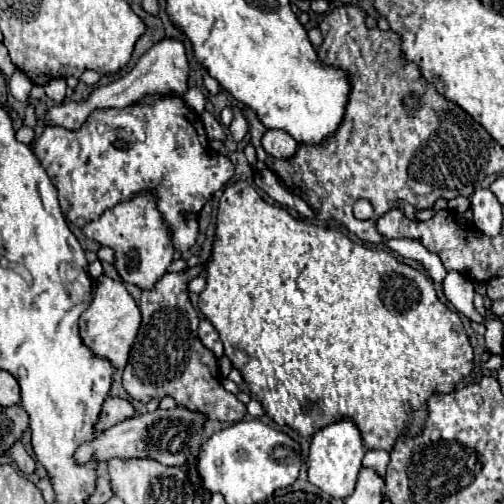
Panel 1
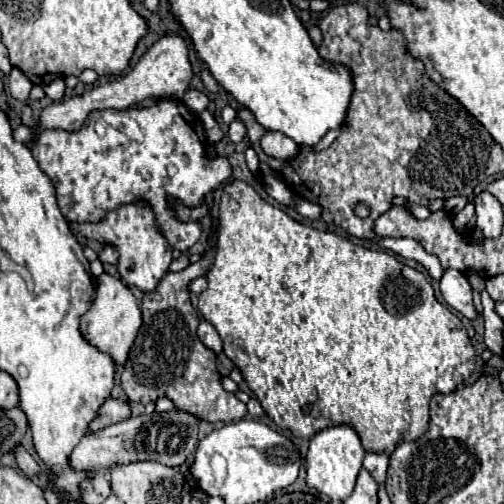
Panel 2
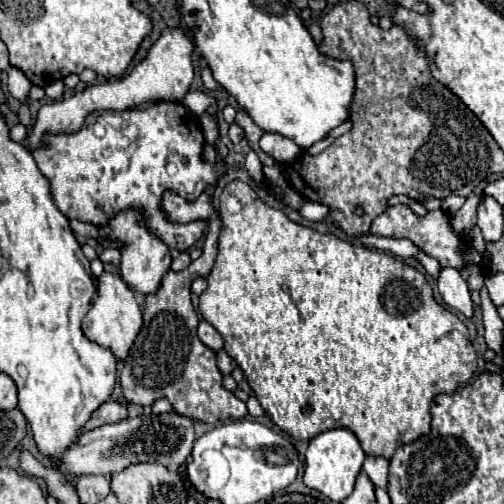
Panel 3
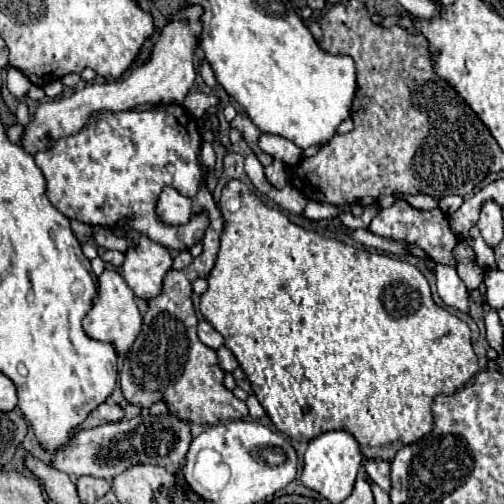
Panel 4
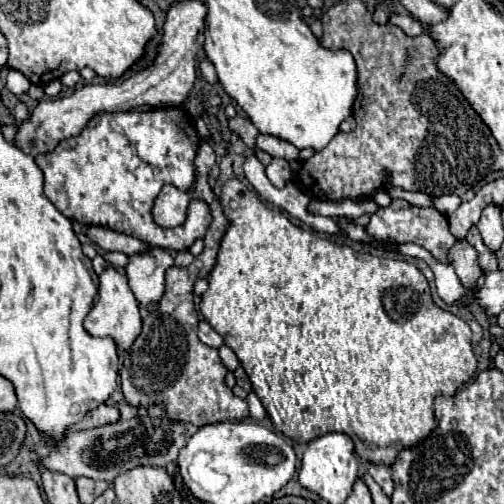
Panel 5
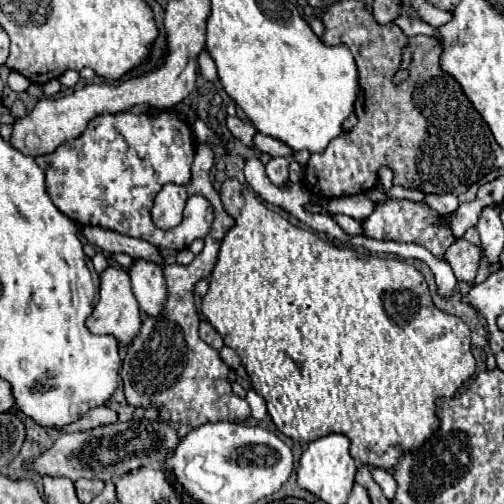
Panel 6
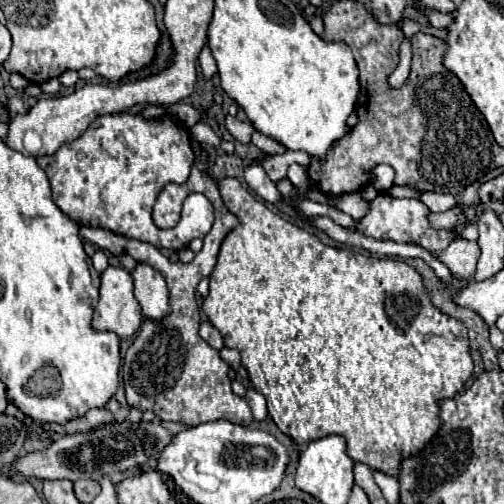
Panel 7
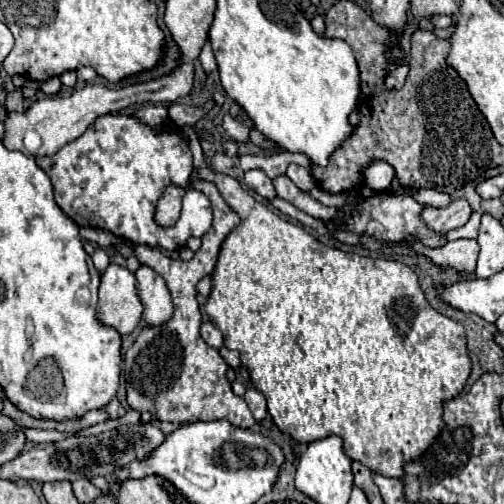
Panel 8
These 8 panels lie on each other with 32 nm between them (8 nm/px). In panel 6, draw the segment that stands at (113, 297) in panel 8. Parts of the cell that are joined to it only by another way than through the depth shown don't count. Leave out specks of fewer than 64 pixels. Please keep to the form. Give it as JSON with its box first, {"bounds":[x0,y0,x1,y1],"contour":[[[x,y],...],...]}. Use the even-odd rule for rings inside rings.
{"bounds":[86,266,142,346],"contour":[[[108,266],[102,272],[102,276],[100,276],[100,300],[94,306],[90,318],[86,320],[86,326],[92,334],[116,336],[118,344],[122,344],[122,346],[130,346],[130,342],[136,338],[136,334],[140,332],[140,326],[142,326],[142,320],[140,320],[138,302],[130,290],[130,278],[128,278],[126,270]]]}

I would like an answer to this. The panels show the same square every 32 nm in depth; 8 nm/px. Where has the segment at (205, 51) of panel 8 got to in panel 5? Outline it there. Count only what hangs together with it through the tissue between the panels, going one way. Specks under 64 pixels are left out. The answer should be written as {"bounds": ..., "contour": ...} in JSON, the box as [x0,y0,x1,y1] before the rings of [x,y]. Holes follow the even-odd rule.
{"bounds":[200,58,218,84],"contour":[[[202,58],[202,62],[200,62],[200,74],[202,74],[202,78],[204,78],[208,84],[216,84],[216,82],[218,82],[216,72],[214,72],[214,66],[212,66],[206,58]]]}

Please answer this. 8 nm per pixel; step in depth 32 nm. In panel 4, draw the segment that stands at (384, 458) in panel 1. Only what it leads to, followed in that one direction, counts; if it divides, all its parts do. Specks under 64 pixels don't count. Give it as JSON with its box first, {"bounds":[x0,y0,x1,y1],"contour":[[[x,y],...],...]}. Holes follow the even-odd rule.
{"bounds":[364,458,390,492],"contour":[[[368,458],[368,460],[364,460],[364,470],[374,484],[378,484],[382,490],[390,492],[390,476],[388,476],[390,474],[390,464],[388,462]]]}

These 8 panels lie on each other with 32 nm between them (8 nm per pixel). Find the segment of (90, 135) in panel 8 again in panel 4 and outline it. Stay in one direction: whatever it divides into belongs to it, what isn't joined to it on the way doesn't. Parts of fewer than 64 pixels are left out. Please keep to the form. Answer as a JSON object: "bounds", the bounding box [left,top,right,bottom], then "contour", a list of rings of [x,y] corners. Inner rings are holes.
{"bounds":[34,104,210,250],"contour":[[[158,104],[148,110],[136,112],[126,110],[118,114],[104,114],[98,112],[98,116],[90,116],[92,126],[84,126],[78,134],[66,136],[54,142],[52,148],[40,150],[34,154],[34,160],[38,168],[42,170],[46,182],[48,182],[48,198],[52,204],[66,216],[76,218],[90,226],[114,226],[118,218],[122,216],[134,216],[132,226],[152,240],[164,244],[170,250],[190,250],[198,240],[202,240],[204,230],[210,224],[205,214],[196,214],[185,225],[170,226],[160,222],[156,214],[156,202],[164,186],[176,188],[182,196],[194,198],[200,190],[200,184],[208,180],[208,170],[200,164],[198,152],[202,146],[202,134],[198,130],[196,118],[192,118],[180,104]]]}

